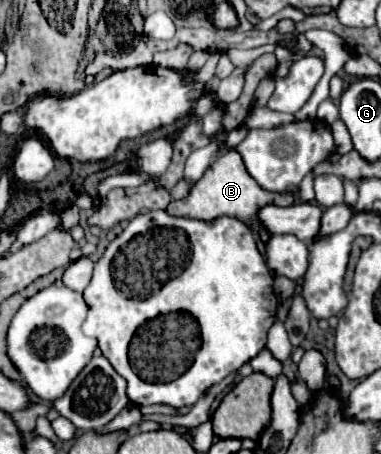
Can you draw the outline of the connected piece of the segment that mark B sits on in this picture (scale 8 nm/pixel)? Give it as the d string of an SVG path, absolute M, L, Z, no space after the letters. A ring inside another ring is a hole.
M229 151L223 153L207 171L205 175L195 183L195 187L191 189L191 193L181 199L181 201L171 201L167 207L169 215L175 217L189 217L189 219L201 219L201 221L213 221L217 217L239 217L245 225L251 227L251 231L255 231L259 235L259 239L263 243L267 243L271 239L271 233L261 225L255 223L257 221L257 213L259 209L263 209L265 205L277 205L277 207L289 207L295 203L295 197L291 193L269 193L265 189L261 189L253 177L247 173L239 153Z

